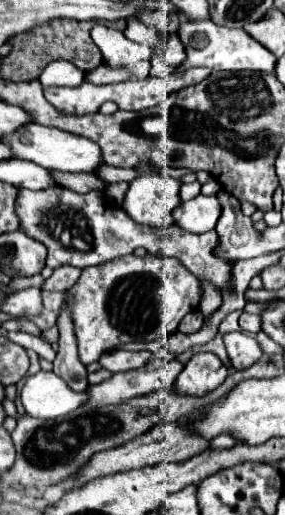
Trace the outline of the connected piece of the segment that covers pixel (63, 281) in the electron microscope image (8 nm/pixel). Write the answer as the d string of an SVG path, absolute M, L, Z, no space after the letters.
M62 265L62 267L54 269L52 277L46 279L42 289L46 289L46 291L68 291L68 287L72 287L78 281L80 273L82 273L82 269L78 269L78 267Z

